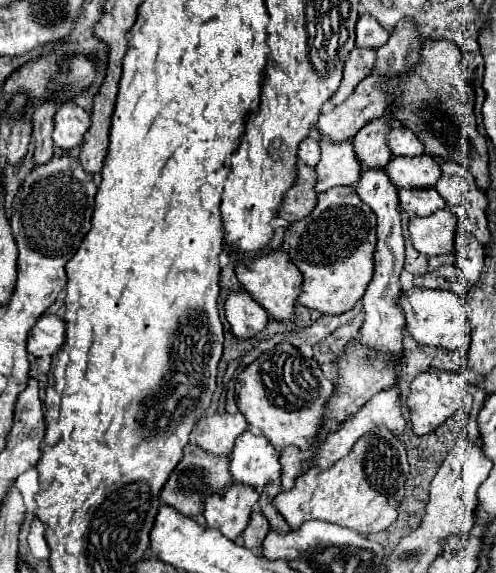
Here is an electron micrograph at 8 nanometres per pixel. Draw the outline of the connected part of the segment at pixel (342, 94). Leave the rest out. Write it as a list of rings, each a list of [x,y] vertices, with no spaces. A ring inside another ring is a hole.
[[[354,48],[350,52],[346,66],[344,66],[342,84],[330,102],[342,104],[354,92],[354,88],[372,72],[374,62],[376,62],[376,50],[374,48]]]

